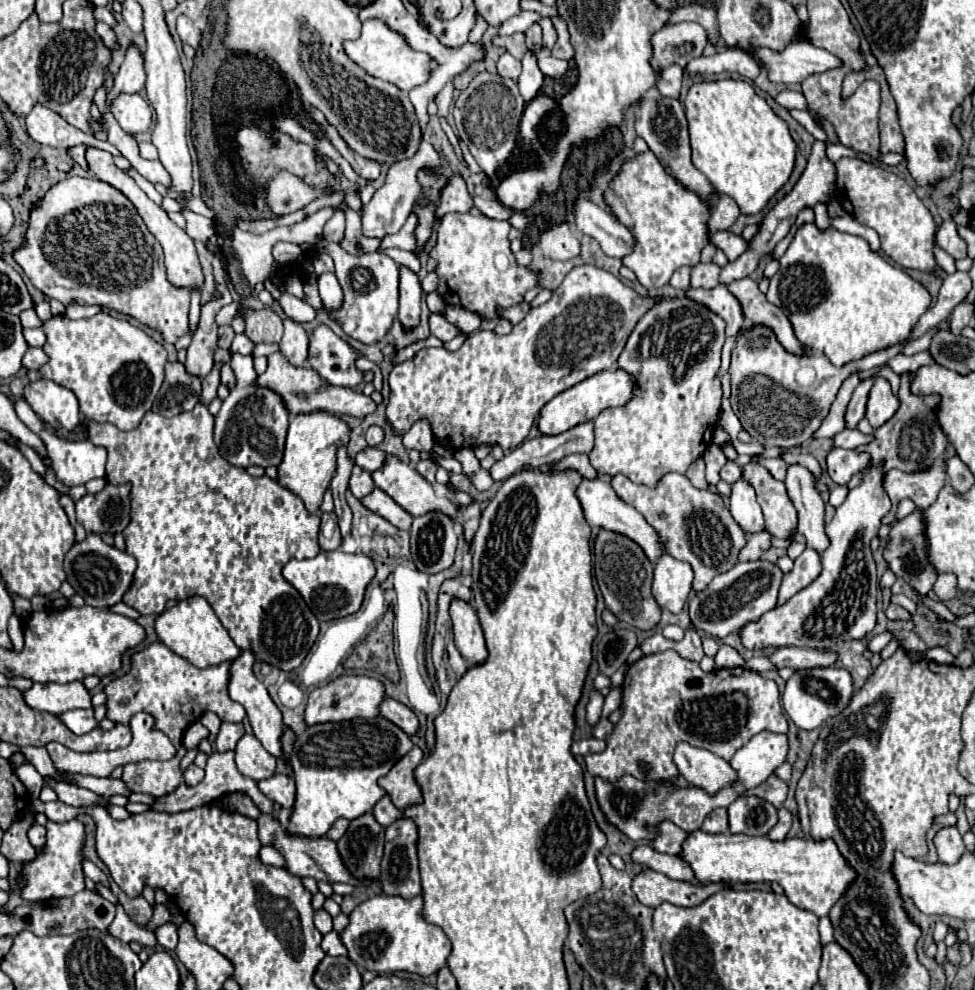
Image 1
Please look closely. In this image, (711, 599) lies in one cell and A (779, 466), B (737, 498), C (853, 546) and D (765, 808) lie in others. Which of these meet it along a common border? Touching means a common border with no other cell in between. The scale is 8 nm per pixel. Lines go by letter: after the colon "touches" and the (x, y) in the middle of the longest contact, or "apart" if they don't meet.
A: apart
B: apart
C: touches (758, 617)
D: apart

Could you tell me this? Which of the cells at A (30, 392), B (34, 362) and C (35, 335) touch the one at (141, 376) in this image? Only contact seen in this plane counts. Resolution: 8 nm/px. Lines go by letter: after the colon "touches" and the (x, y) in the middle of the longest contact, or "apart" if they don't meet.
A: touches (66, 388)
B: touches (47, 358)
C: touches (45, 335)

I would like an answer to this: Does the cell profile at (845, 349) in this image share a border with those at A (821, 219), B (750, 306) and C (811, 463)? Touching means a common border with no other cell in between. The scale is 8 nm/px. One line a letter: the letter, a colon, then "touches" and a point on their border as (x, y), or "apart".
A: touches (818, 226)
B: touches (786, 318)
C: apart

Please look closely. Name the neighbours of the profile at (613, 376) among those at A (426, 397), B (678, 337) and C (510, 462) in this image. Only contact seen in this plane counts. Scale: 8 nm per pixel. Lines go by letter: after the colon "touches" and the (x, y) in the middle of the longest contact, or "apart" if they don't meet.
A: touches (570, 387)
B: touches (627, 400)
C: touches (566, 430)

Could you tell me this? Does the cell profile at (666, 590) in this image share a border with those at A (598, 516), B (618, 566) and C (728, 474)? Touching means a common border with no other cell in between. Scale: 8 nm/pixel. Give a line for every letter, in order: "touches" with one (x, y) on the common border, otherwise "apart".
A: touches (659, 558)
B: touches (651, 589)
C: apart

